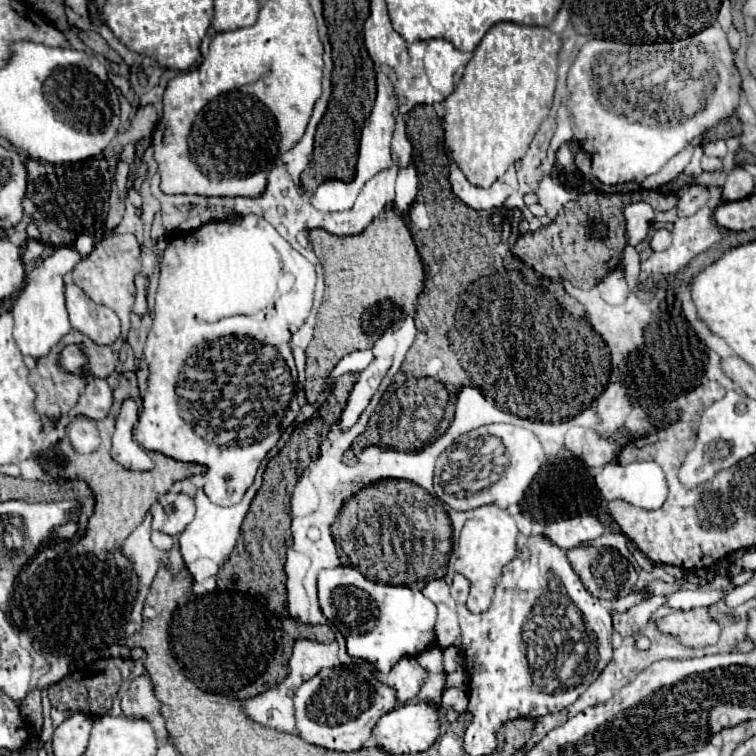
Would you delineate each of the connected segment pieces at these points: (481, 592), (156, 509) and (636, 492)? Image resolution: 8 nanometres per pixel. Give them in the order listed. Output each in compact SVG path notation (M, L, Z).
M483 505L483 507L477 507L475 511L471 511L471 517L467 519L467 523L461 529L459 545L455 551L455 557L457 557L455 571L461 573L463 577L467 577L471 583L471 591L469 591L469 599L467 599L467 609L471 613L485 613L489 609L495 587L501 579L501 571L517 553L515 539L517 539L517 525L507 511L503 511L495 505Z
M165 493L151 509L153 521L151 527L155 531L167 535L179 535L195 517L195 505L191 503L189 495L183 493Z
M641 461L631 463L627 467L619 463L609 463L601 469L601 473L595 477L595 487L605 501L613 499L627 499L627 503L643 507L643 509L655 509L663 505L663 499L667 499L667 483L661 467L655 461Z

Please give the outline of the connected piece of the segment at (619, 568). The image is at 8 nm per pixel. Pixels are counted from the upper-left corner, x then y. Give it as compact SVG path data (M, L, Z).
M581 545L581 547L573 547L567 551L567 559L573 567L573 571L581 577L585 589L597 597L597 599L617 599L617 597L625 597L635 589L635 581L637 581L637 573L633 569L633 565L615 549L599 549L599 547L591 547L591 545Z

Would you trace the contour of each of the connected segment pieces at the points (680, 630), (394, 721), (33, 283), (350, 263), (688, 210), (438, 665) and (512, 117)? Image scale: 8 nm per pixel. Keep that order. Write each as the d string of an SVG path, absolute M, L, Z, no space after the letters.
M705 607L687 611L687 613L671 613L665 619L657 621L657 627L665 633L677 635L687 647L707 647L717 643L721 627L709 617Z
M417 703L417 705L401 705L389 713L385 713L377 725L373 727L373 737L377 741L377 747L383 749L385 753L391 755L401 755L401 753L417 753L417 751L427 751L439 737L441 727L443 727L443 709L441 705L433 707L429 703Z
M57 247L53 255L43 259L39 267L29 273L29 285L25 291L15 299L11 313L15 317L15 343L23 355L31 355L33 359L45 357L59 341L71 331L67 309L65 309L65 283L63 275L71 271L77 263L75 257L81 257L71 247Z
M389 203L381 215L369 223L369 227L351 237L337 237L327 233L325 229L311 229L309 231L311 243L315 243L315 255L319 257L323 269L325 269L325 297L319 307L317 323L315 323L315 337L307 347L307 379L305 379L305 393L307 401L315 403L317 397L323 393L327 377L331 369L337 365L337 361L357 349L367 349L375 343L375 339L391 325L399 323L415 309L417 305L417 295L423 291L423 281L425 281L425 271L423 263L419 259L417 247L413 243L413 237L403 221L403 213L395 211L393 203Z
M691 185L689 191L685 191L685 195L681 195L679 203L677 203L677 211L679 217L689 217L695 211L699 211L709 199L709 189L703 185Z
M431 647L427 651L423 651L419 657L417 657L419 665L425 667L427 671L433 671L433 673L445 673L445 667L443 667L443 651L439 647Z
M497 23L485 33L481 43L473 51L473 57L467 63L455 91L443 101L445 115L441 125L445 131L445 147L449 149L451 159L457 163L469 183L483 189L491 187L499 177L503 177L507 167L511 167L517 159L525 155L539 125L547 119L551 111L559 49L561 39L547 27Z

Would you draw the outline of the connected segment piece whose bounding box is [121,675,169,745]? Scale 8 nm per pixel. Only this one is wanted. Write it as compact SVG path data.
M147 675L137 677L131 685L129 691L125 693L125 697L121 699L121 709L129 719L145 719L153 725L155 729L155 737L159 741L159 745L163 745L169 737L167 729L165 729L165 719L159 713L161 703L155 699L153 693L153 685L151 679Z

